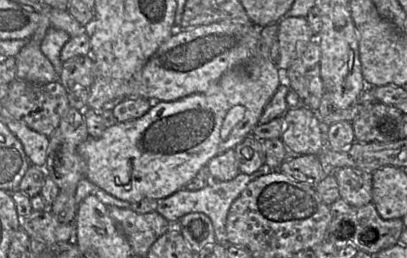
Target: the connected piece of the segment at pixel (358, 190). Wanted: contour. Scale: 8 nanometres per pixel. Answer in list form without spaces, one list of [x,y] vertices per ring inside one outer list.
[[[336,168],[331,173],[337,180],[340,196],[352,207],[372,202],[373,176],[357,168]]]

